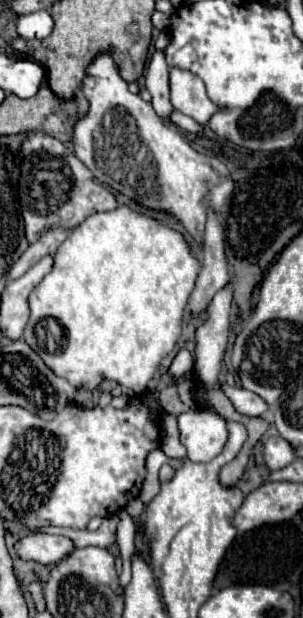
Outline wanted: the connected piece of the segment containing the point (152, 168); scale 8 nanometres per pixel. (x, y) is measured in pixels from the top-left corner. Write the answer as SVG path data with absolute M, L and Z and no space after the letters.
M102 53L92 61L84 77L82 93L90 101L90 111L74 127L74 155L92 171L96 181L110 185L146 209L166 211L198 241L198 245L202 245L208 211L212 209L218 213L223 205L232 200L234 181L228 173L228 167L220 159L192 149L190 143L176 133L170 123L156 115L150 103L142 101L140 95L132 95L128 91L128 83L118 75L118 69L108 53Z

